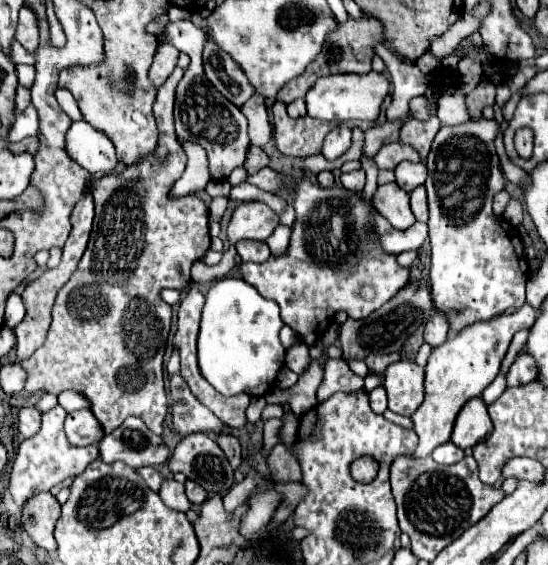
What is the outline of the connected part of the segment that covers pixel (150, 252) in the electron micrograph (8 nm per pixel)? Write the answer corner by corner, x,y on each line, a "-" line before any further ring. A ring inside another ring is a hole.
177,66
157,92
153,114
159,128
159,144
155,152
125,168
123,176
105,176
93,182
95,220
87,250
71,280
57,294
53,322
45,344
31,358
21,362
27,372
25,392
35,394
45,390
59,396
65,390
75,390
85,394
91,402
91,412
103,426
105,434
119,428
127,416
137,416
155,434
163,434
163,420
169,412
163,380
163,354
171,328
171,306
163,302
159,294
163,288
187,288
191,282
191,264
201,260
211,244
209,212
205,203
194,194
179,198
169,196
173,182
183,174
187,164
187,156
175,134
173,116
175,86
181,78
183,70
-
127,170
135,194
127,194

